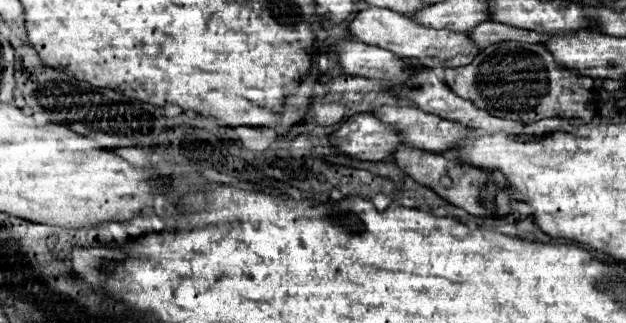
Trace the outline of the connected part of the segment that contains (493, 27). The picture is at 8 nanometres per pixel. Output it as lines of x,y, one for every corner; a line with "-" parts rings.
484,22
480,24
474,32
470,32
470,38
480,46
486,48
490,44
496,42
506,42
506,40
516,40
516,42
528,42
528,44
544,44
544,38
548,38
546,34
538,34
538,32
530,32
530,30
522,30
522,28
514,28
508,24
500,24
500,22

